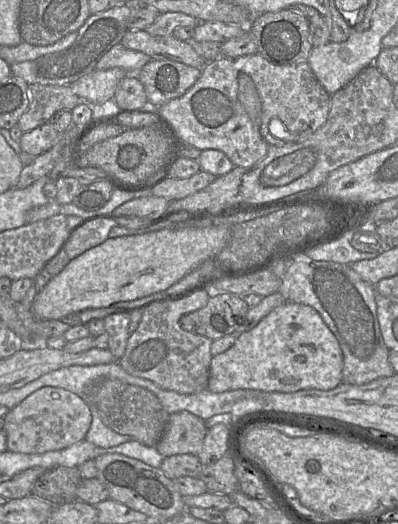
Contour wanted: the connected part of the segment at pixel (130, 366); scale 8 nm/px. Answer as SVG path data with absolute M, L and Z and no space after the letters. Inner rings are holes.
M203 288L181 299L162 301L145 308L138 328L130 335L125 353L117 362L130 375L150 380L165 390L180 394L197 394L207 389L213 340L184 330L180 326L180 320L184 315L206 306L209 299L209 293Z

